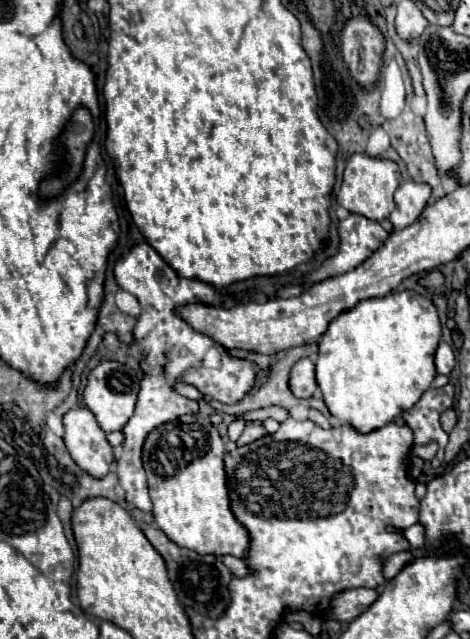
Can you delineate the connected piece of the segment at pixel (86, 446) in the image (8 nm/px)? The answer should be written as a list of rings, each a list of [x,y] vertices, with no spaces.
[[[87,408],[69,410],[63,418],[65,446],[81,470],[87,470],[93,478],[105,478],[113,464],[113,448],[99,428],[95,416]]]

